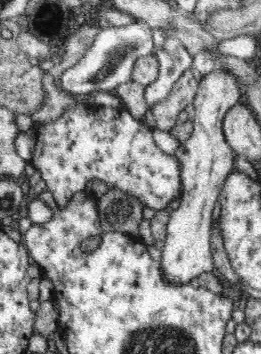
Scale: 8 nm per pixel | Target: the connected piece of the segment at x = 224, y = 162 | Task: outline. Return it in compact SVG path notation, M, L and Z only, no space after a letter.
M216 67L207 75L201 78L198 84L196 98L193 105L195 107L195 118L193 118L193 131L189 140L185 140L180 147L176 150L176 158L181 164L181 202L174 206L173 212L170 214L170 218L164 225L165 239L161 244L161 273L165 275L165 279L169 283L190 283L193 278L198 278L202 272L211 272L218 275L217 269L213 265L213 257L211 257L211 223L213 208L215 208L215 202L219 201L219 195L222 191L222 187L227 183L228 177L234 170L234 150L230 148L229 144L225 141L225 134L223 134L223 118L225 114L237 106L237 104L243 104L243 92L238 84L238 80L234 76L223 70L220 67Z

